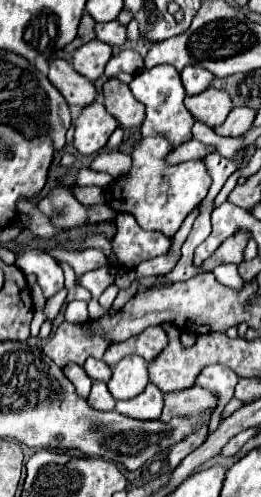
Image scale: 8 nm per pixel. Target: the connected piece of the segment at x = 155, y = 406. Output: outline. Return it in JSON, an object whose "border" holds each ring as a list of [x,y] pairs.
{"border":[[[148,384],[146,390],[140,392],[136,398],[116,404],[116,412],[138,420],[158,418],[162,414],[162,408],[164,408],[164,392],[160,388],[154,388],[154,384]]]}

